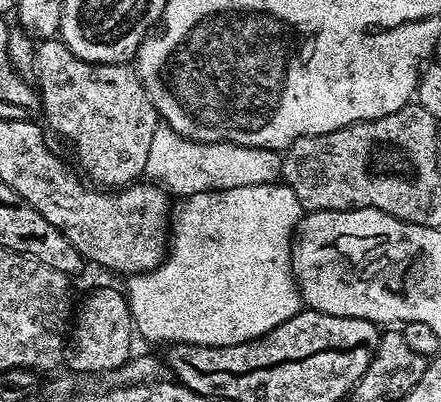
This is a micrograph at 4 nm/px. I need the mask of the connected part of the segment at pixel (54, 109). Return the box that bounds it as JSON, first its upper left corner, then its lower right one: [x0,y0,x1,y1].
[36,37,159,189]

